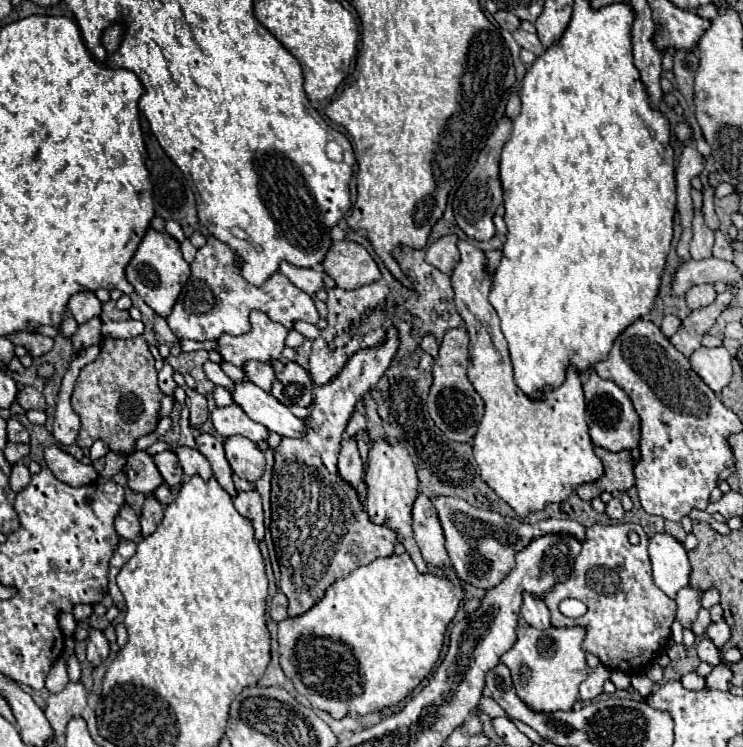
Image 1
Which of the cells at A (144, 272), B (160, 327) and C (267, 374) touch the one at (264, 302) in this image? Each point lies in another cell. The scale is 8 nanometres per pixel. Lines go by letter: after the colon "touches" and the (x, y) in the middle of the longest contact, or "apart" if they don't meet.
A: touches (180, 291)
B: touches (171, 330)
C: apart

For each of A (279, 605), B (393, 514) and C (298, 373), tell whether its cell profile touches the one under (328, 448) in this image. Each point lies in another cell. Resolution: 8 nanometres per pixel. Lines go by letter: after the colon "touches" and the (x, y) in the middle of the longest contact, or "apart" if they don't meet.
A: touches (286, 598)
B: touches (381, 524)
C: touches (313, 397)

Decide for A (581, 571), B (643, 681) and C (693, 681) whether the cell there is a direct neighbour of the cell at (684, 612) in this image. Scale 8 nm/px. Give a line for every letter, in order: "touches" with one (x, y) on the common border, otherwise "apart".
A: touches (675, 607)
B: apart
C: apart

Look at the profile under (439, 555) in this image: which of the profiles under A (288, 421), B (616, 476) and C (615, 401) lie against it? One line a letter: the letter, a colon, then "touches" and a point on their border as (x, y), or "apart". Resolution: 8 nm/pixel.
A: apart
B: apart
C: apart

